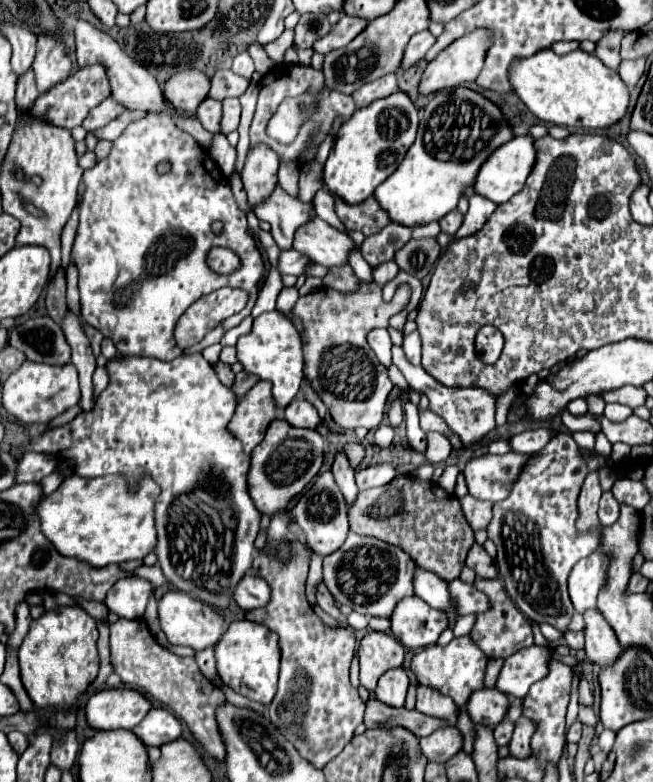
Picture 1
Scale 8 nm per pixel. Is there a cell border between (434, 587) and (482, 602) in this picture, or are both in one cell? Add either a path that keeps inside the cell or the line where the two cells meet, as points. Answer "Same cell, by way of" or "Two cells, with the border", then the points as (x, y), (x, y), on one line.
Two cells, with the border (446, 581), (447, 586), (449, 586), (450, 601), (451, 604), (454, 606), (454, 611), (457, 617)

